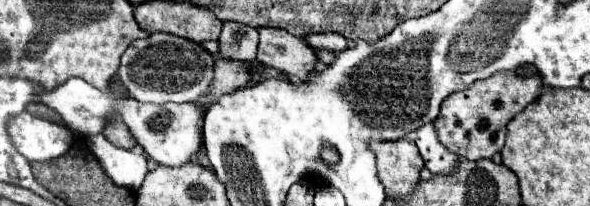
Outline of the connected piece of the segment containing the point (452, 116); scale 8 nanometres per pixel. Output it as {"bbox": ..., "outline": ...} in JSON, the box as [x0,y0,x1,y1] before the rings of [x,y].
{"bbox":[434,72,542,160],"outline":[[[516,72],[494,74],[482,82],[476,82],[472,88],[452,94],[442,102],[440,114],[434,120],[438,140],[450,152],[462,158],[468,160],[492,158],[504,146],[506,132],[508,132],[506,124],[518,112],[522,112],[530,102],[534,102],[540,96],[540,90],[542,90],[542,82],[538,82],[538,76],[520,78],[516,76]]]}

